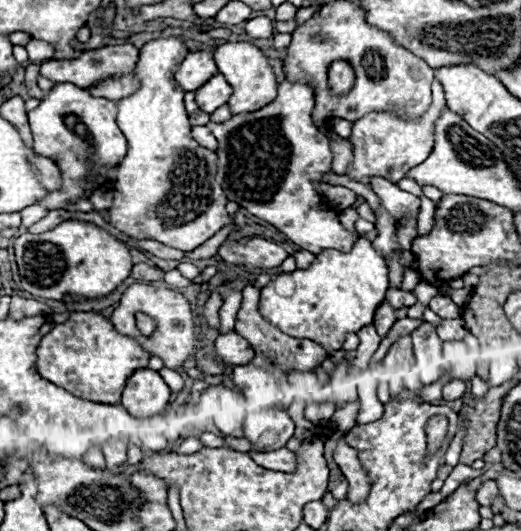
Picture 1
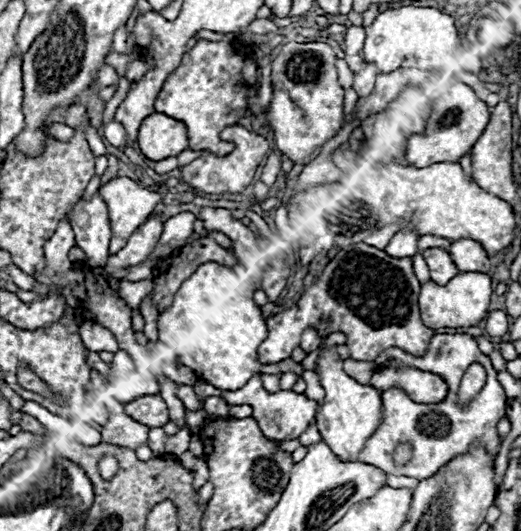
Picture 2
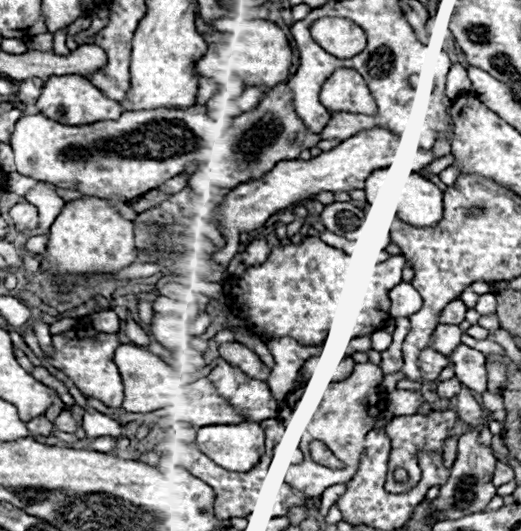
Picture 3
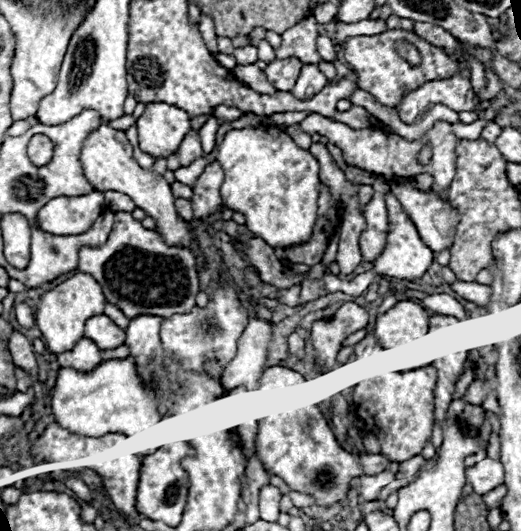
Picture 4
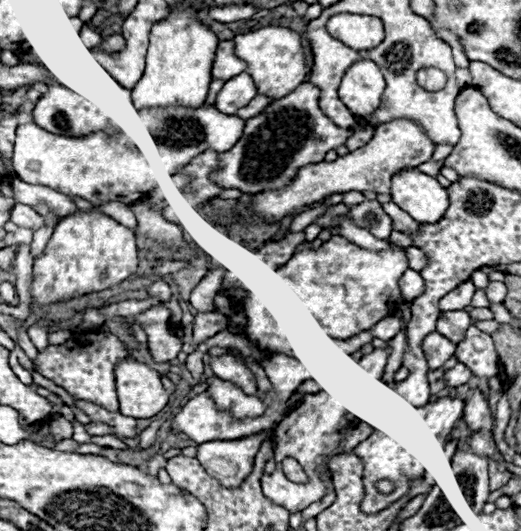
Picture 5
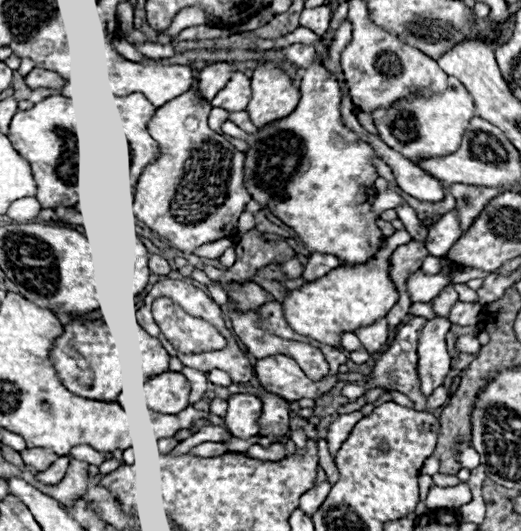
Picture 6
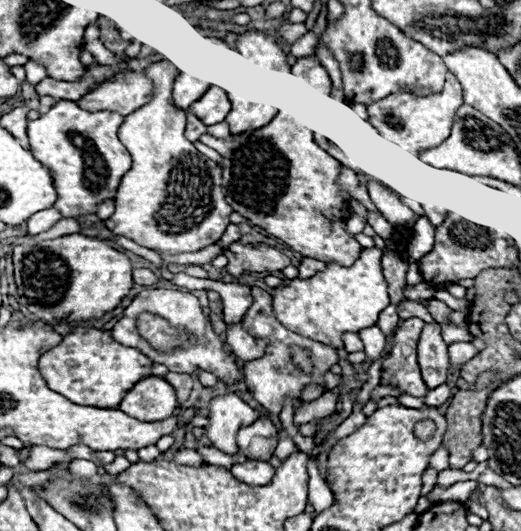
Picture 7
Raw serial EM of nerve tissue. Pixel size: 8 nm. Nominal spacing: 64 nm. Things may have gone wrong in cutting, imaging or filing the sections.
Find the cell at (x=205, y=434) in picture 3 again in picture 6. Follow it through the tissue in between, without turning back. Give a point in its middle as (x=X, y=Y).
(x=275, y=422)

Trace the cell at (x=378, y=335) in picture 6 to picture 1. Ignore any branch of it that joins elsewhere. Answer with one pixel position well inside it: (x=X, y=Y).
(x=370, y=341)

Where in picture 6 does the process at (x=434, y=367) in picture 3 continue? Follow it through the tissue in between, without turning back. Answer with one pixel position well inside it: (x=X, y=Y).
(x=396, y=369)

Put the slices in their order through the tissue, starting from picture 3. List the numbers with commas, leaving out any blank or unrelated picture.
3, 5, 4, 2, 1, 7, 6

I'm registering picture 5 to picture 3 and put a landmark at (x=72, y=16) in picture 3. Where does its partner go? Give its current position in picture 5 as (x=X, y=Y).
(x=96, y=2)

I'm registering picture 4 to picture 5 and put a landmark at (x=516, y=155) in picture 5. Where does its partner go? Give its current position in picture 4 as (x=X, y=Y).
(x=89, y=50)

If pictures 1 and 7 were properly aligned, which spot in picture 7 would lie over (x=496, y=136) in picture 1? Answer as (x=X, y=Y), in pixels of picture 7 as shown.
(x=510, y=123)

